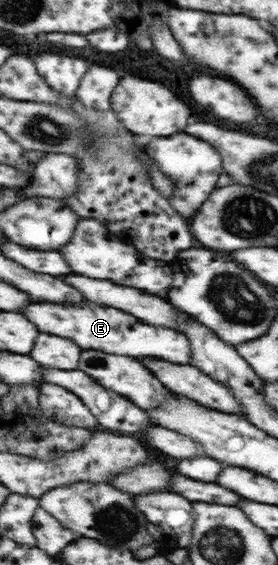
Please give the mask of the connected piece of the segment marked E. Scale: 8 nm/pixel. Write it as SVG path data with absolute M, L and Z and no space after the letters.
M35 303L27 307L27 317L43 329L43 333L55 333L61 337L71 337L73 341L79 341L83 349L103 349L105 353L127 353L133 357L141 355L155 355L163 357L167 361L175 363L189 363L191 349L189 338L181 335L181 332L165 327L153 327L141 323L137 317L129 317L129 313L121 309L101 307L95 303L87 303L83 307L67 307L57 303Z

